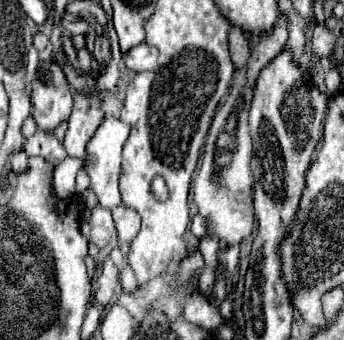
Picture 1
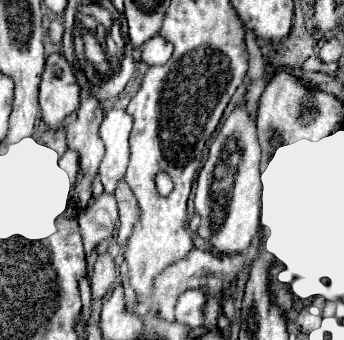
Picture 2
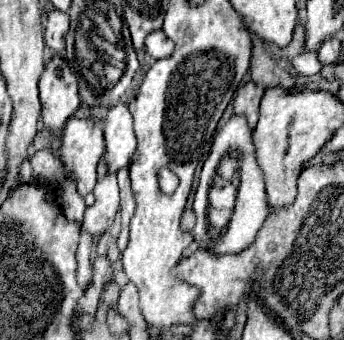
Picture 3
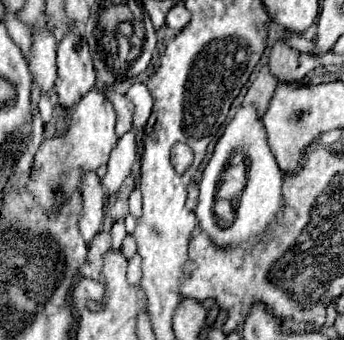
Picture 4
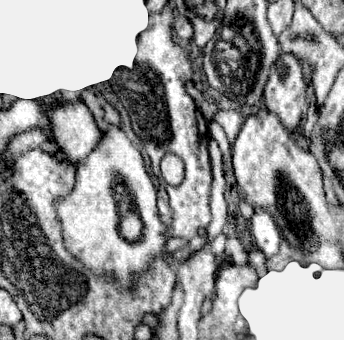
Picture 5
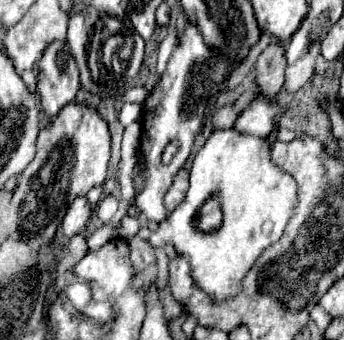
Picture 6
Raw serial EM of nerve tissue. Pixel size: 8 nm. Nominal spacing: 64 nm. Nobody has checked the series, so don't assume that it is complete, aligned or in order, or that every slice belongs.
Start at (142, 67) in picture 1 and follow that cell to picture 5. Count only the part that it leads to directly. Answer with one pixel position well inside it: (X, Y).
(183, 31)

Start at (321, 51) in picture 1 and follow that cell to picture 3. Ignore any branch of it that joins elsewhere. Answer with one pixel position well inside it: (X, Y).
(331, 50)

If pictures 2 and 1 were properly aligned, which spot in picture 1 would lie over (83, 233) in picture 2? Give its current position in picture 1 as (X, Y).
(84, 239)

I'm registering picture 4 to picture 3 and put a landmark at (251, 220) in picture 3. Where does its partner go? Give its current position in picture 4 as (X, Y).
(259, 205)

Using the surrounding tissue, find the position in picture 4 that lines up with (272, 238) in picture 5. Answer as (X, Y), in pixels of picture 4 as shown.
(82, 218)

